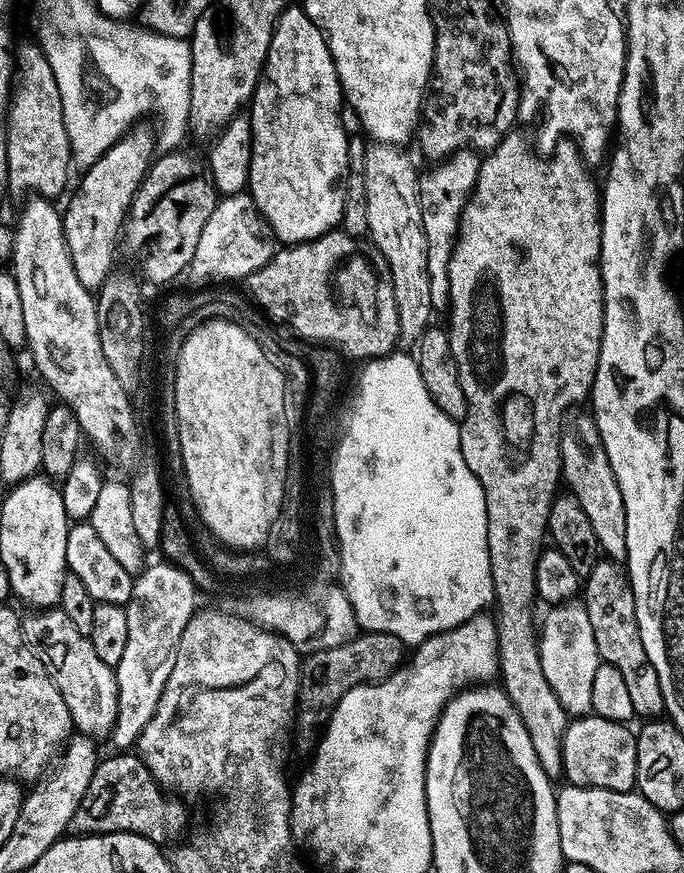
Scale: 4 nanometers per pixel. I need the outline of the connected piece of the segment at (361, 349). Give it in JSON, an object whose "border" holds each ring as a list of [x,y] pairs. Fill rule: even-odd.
{"border":[[[343,230],[330,231],[304,244],[281,247],[266,266],[248,276],[246,287],[247,295],[272,320],[288,320],[289,326],[302,339],[313,340],[316,346],[331,346],[349,361],[367,362],[387,356],[397,351],[401,343],[398,302],[394,300],[394,282],[386,258],[375,244],[364,238],[347,236]]]}

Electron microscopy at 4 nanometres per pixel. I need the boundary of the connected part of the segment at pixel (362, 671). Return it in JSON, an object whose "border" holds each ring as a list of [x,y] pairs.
{"border":[[[385,632],[357,634],[342,646],[305,655],[300,666],[300,685],[296,695],[295,731],[300,731],[302,739],[315,741],[318,734],[323,733],[329,718],[332,717],[332,711],[338,706],[346,690],[359,684],[385,680],[389,674],[401,667],[405,660],[406,645],[394,634]]]}

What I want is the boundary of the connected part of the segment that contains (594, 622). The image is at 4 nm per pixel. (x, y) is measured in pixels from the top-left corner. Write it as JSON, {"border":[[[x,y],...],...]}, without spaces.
{"border":[[[601,558],[596,563],[594,570],[582,584],[582,606],[588,612],[588,621],[594,629],[594,642],[598,646],[601,661],[622,670],[622,679],[626,682],[630,699],[634,701],[636,716],[663,717],[666,709],[662,686],[650,658],[646,658],[646,646],[642,646],[632,583],[628,581],[625,569],[617,561]]]}

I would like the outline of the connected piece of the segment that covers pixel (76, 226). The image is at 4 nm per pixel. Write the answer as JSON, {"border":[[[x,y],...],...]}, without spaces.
{"border":[[[136,126],[131,131],[125,133],[116,144],[110,146],[108,150],[93,165],[83,169],[80,185],[76,188],[76,193],[72,196],[72,201],[68,204],[68,209],[63,209],[64,237],[66,246],[70,250],[70,262],[74,262],[74,274],[78,274],[78,282],[90,290],[98,290],[108,281],[108,277],[113,275],[112,263],[116,260],[116,244],[121,243],[122,233],[128,219],[128,209],[132,207],[132,200],[148,174],[148,169],[154,163],[157,155],[157,137],[153,129],[140,128]]]}

